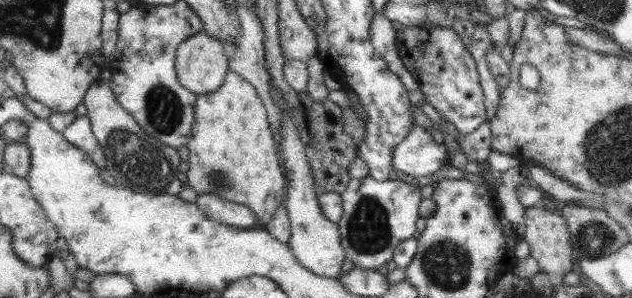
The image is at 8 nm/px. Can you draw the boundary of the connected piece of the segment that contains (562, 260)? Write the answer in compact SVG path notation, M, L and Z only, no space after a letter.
M542 205L524 210L526 225L522 239L529 245L530 255L540 269L554 278L560 278L573 266L573 247L565 219Z

